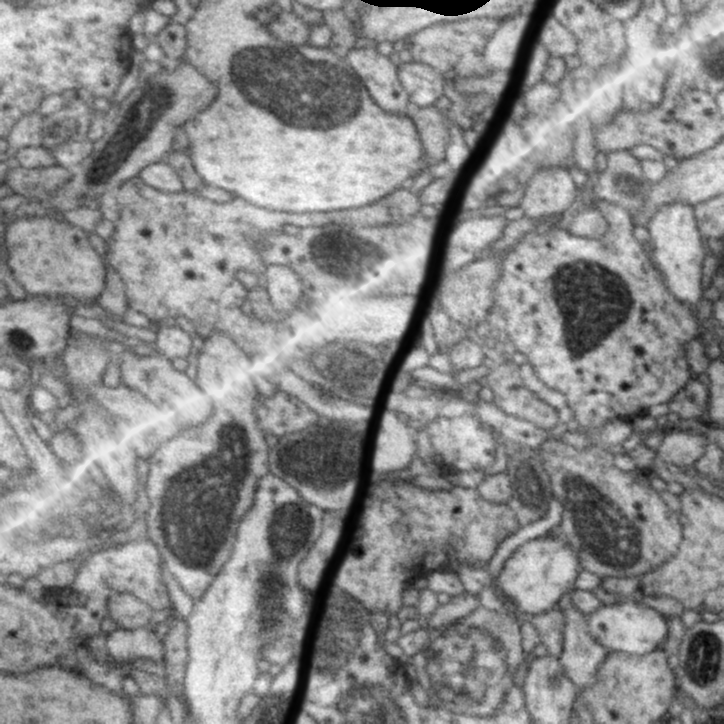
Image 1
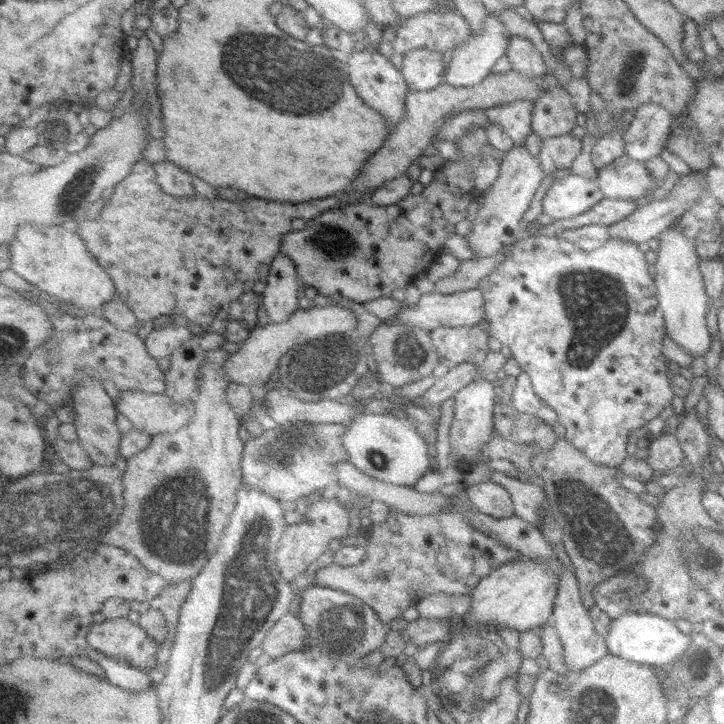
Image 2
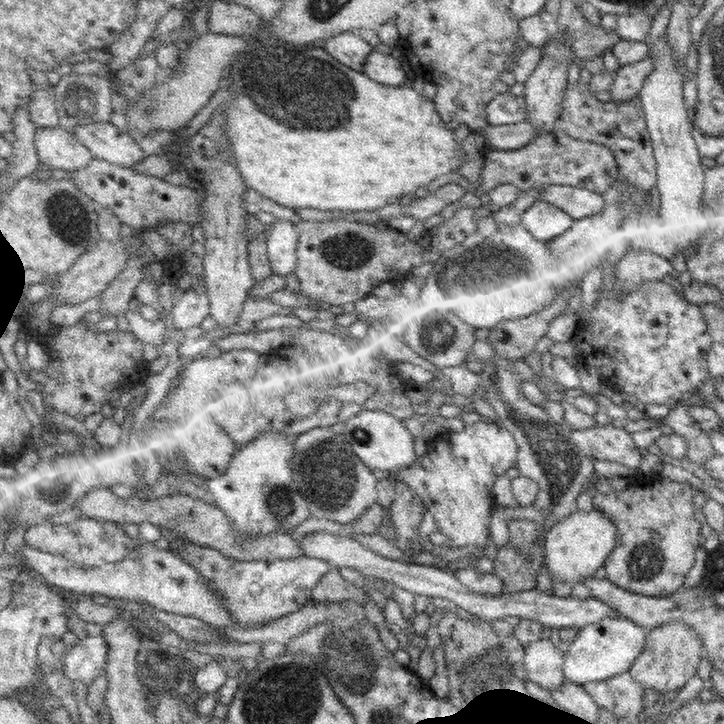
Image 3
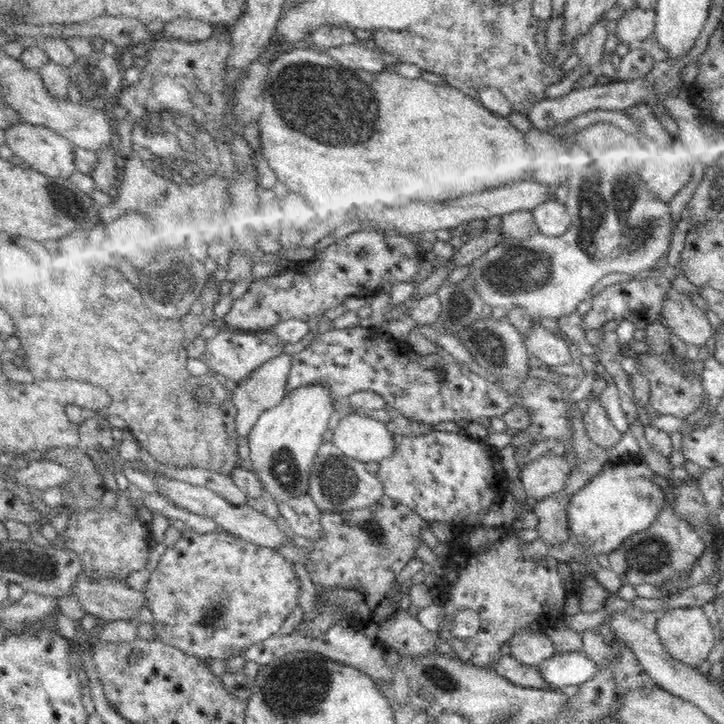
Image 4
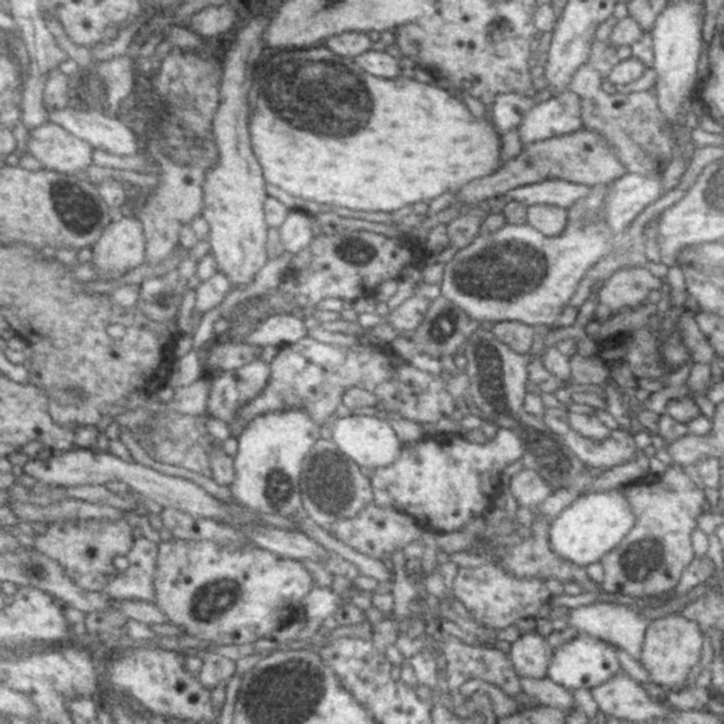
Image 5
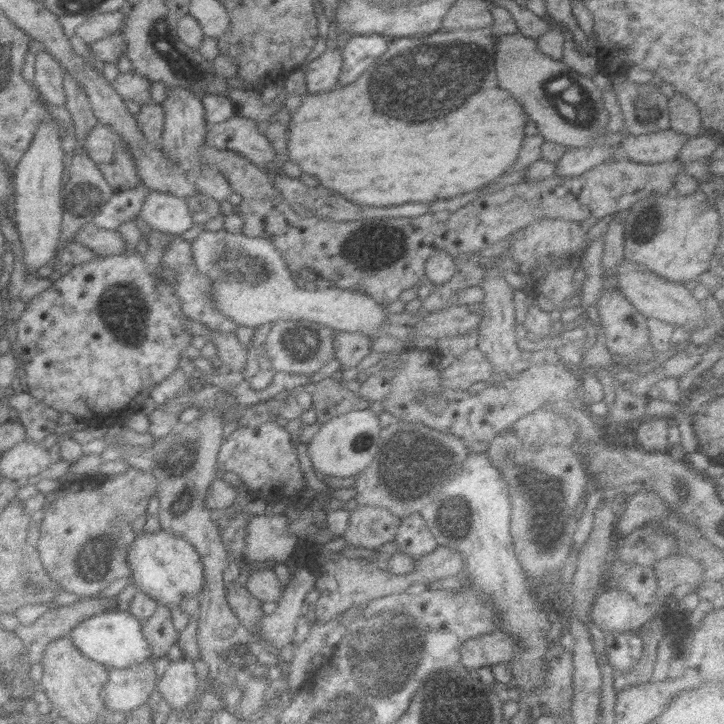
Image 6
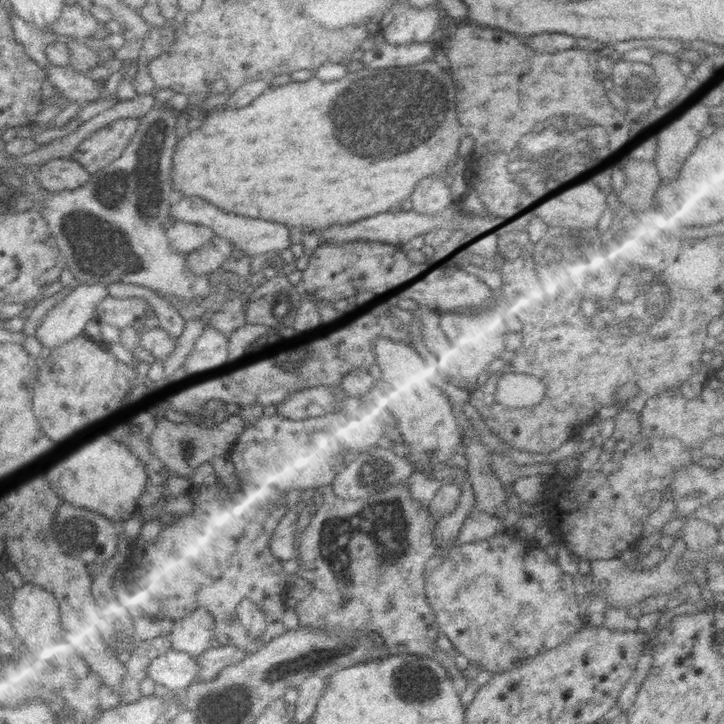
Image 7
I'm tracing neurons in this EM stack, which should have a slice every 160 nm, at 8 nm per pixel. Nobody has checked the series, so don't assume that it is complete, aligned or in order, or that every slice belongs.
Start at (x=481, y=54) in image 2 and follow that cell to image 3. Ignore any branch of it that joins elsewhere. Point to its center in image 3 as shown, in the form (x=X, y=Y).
(x=531, y=1)

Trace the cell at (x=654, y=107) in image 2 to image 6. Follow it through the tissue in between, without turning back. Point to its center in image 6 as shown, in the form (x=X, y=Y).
(x=48, y=76)

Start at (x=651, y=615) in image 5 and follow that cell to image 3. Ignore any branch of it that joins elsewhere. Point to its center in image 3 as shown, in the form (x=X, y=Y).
(x=344, y=552)

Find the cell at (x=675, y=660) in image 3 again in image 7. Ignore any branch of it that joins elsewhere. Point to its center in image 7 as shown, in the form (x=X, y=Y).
(x=36, y=622)

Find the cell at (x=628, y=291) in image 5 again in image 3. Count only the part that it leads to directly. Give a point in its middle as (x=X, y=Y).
(x=636, y=268)

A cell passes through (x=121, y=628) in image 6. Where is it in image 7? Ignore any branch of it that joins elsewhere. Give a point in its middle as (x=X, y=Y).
(x=173, y=671)

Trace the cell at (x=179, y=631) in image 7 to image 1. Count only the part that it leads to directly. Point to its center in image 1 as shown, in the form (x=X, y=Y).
(x=551, y=693)

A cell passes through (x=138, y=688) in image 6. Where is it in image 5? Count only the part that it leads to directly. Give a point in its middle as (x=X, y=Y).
(x=621, y=696)

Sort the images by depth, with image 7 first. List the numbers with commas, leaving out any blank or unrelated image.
7, 4, 5, 3, 6, 1, 2

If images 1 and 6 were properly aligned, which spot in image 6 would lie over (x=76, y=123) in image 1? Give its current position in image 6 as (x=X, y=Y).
(x=646, y=116)

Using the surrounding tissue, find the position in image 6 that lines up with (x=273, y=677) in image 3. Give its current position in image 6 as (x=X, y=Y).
(x=457, y=679)

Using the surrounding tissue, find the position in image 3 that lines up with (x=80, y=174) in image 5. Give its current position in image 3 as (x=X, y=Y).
(x=73, y=176)

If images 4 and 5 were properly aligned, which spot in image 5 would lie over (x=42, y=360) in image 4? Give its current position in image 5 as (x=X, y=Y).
(x=37, y=361)

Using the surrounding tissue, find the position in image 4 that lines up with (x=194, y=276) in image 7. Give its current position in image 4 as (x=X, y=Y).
(x=550, y=264)

